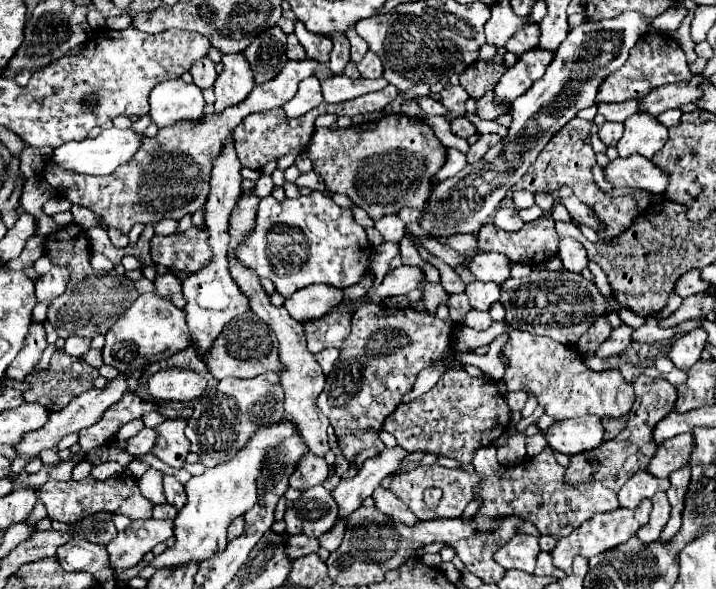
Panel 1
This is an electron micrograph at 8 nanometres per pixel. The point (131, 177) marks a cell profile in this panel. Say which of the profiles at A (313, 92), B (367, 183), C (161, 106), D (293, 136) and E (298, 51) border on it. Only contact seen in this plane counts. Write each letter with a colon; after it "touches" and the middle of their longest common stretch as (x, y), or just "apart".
A: touches (297, 89)
B: apart
C: touches (183, 120)
D: touches (253, 113)
E: touches (297, 60)

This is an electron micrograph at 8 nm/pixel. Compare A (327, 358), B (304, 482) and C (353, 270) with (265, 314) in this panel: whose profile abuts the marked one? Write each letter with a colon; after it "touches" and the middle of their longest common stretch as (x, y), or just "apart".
A: touches (319, 365)
B: touches (315, 453)
C: touches (245, 267)

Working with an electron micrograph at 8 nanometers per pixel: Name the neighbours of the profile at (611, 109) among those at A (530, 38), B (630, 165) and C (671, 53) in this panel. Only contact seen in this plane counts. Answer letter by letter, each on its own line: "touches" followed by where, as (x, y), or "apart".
A: apart
B: apart
C: touches (619, 101)

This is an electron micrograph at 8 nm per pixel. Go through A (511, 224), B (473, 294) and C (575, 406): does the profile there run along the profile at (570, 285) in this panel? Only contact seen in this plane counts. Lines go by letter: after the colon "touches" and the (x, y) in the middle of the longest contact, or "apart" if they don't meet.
A: apart
B: touches (500, 292)
C: touches (541, 335)

